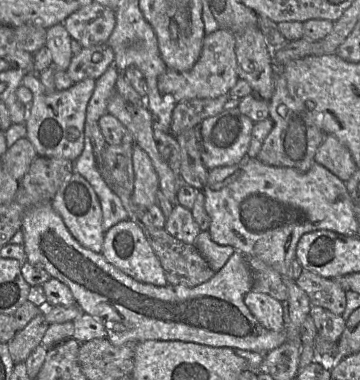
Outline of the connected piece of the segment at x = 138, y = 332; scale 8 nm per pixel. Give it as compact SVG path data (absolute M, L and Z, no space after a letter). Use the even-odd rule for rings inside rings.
M41 203L29 208L24 214L20 231L23 234L27 261L38 270L44 270L66 284L81 311L103 322L107 338L113 345L122 346L128 342L140 343L147 340L183 341L267 353L287 339L285 329L272 331L264 328L246 306L244 297L252 290L253 279L246 256L239 251L235 251L211 279L200 285L188 287L168 283L165 286L155 286L135 280L109 263L102 253L82 246L72 236L51 203Z

